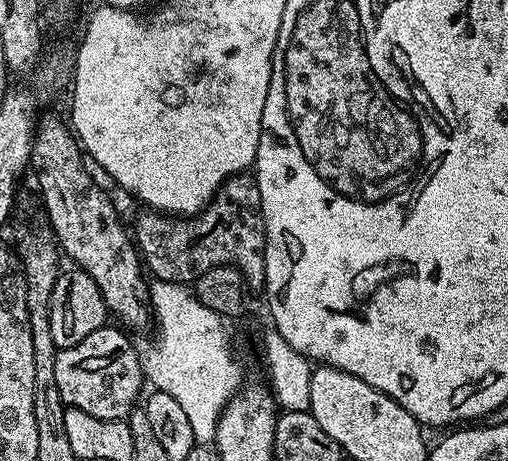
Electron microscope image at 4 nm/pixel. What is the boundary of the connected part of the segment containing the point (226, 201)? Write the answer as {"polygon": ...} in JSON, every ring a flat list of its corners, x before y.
{"polygon":[[250,174,235,175,223,184,223,188,215,194,211,204,190,217,172,217,158,211,148,210,133,227,133,237,141,254,146,270,156,280,164,283,194,284,201,273,209,273,209,269,217,269,217,265,229,265,242,271,248,288,262,288,265,284,265,221,261,209,261,193]]}

